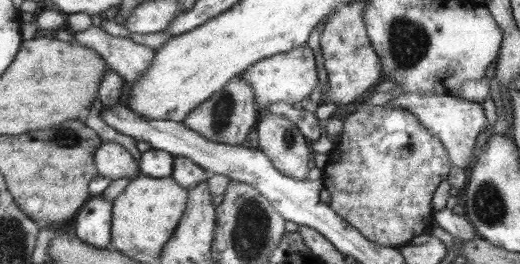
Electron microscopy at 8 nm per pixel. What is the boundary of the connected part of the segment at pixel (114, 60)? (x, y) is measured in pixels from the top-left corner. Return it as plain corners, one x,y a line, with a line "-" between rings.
95,24
74,34
74,39
98,51
101,57
118,73
125,83
135,83
146,73
156,50
128,37
113,36

